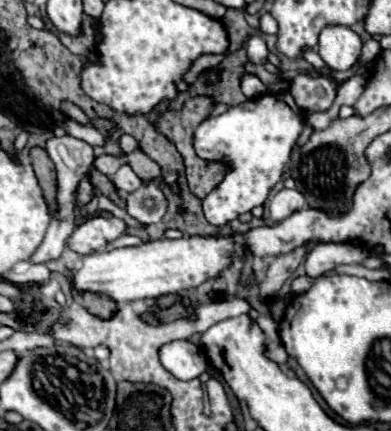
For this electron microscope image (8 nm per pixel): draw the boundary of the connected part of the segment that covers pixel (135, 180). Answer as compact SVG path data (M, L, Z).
M122 166L116 172L116 176L112 178L112 182L114 182L114 186L122 192L122 194L130 194L130 192L134 192L140 184L142 184L142 180L128 168L128 166Z

